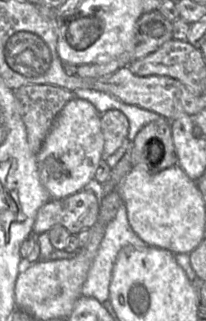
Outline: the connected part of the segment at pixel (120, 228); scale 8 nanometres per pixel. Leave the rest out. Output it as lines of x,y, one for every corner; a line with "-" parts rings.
122,204
116,217
106,225
105,235
82,286
82,296
93,297
100,303
109,299
113,267
119,252
127,245
136,248
149,246
133,231
128,221
127,209

